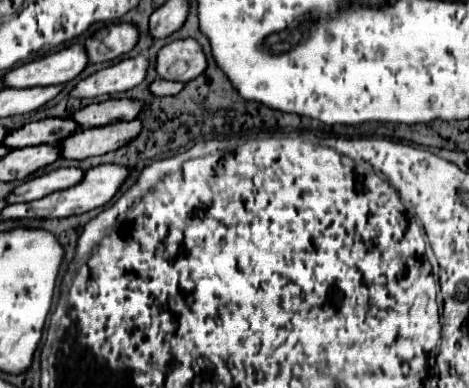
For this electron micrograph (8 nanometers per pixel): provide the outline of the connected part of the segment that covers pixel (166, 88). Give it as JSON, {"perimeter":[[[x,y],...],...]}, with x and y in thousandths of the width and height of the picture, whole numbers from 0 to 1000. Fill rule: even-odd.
{"perimeter":[[[333,204],[324,219],[320,219],[320,235],[328,245],[375,245],[392,229],[392,214],[384,209],[354,209],[354,204]]]}

